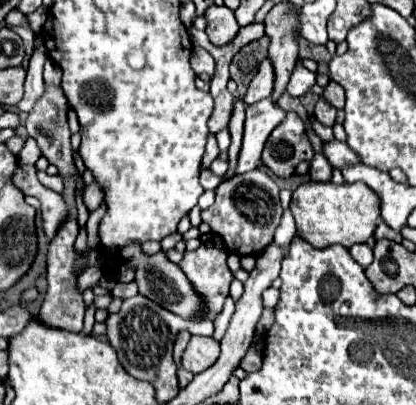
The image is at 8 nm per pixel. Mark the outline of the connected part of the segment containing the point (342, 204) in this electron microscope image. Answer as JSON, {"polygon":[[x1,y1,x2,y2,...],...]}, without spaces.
{"polygon":[[305,182,293,190,291,214,297,222,297,230,303,240,315,248,327,248,331,244,353,246,355,242,369,242,375,226,379,224,379,198,363,182,333,184,333,182]]}

